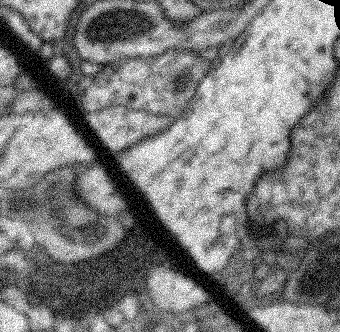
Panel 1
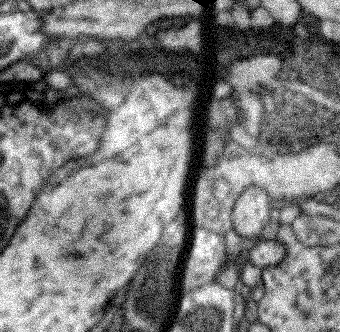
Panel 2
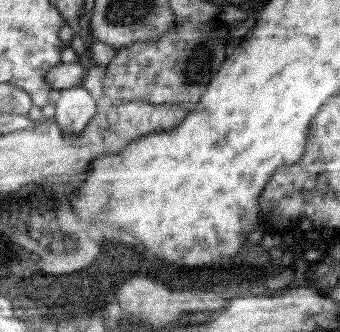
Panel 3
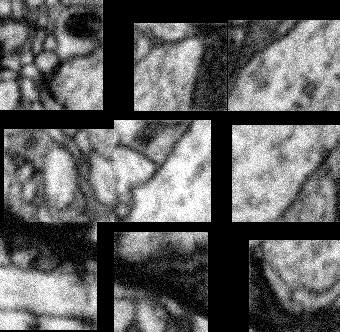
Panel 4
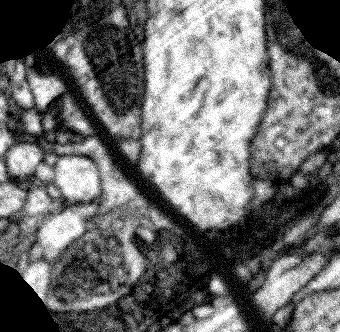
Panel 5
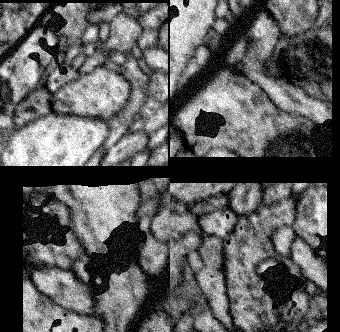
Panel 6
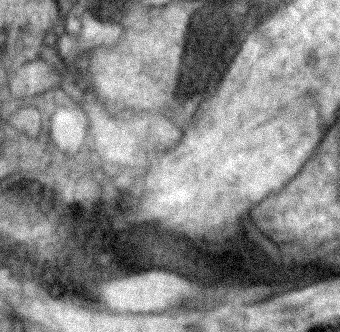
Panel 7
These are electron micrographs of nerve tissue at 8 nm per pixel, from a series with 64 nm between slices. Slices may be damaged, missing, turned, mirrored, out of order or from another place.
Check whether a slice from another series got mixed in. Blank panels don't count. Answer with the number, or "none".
6

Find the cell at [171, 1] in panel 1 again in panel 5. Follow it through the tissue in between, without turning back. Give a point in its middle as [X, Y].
[98, 96]

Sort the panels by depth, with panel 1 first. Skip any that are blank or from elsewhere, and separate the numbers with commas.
1, 3, 2, 5, 7, 4

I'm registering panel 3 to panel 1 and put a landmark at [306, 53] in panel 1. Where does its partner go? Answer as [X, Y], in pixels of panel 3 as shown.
[317, 44]

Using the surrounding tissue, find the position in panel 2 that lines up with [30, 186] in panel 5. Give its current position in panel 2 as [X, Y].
[288, 227]

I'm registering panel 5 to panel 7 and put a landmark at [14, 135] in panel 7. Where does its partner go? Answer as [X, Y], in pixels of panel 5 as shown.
[36, 222]

